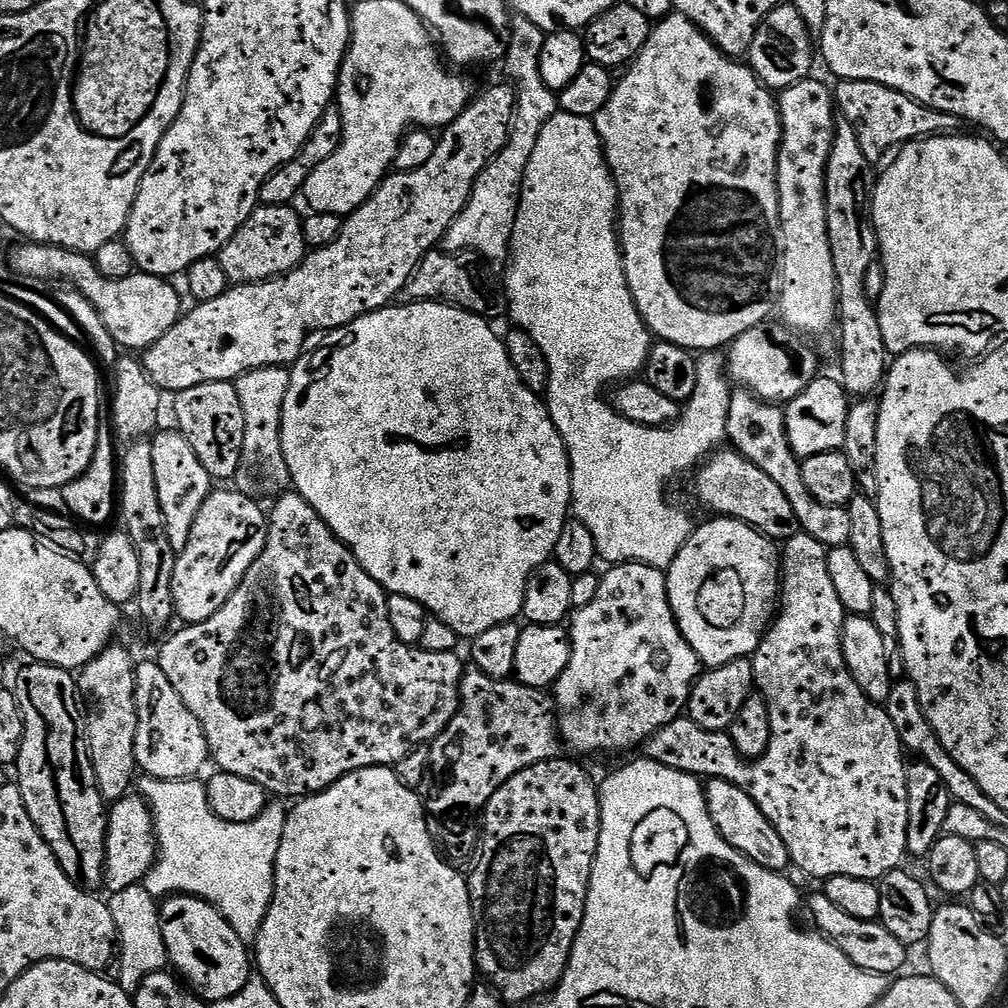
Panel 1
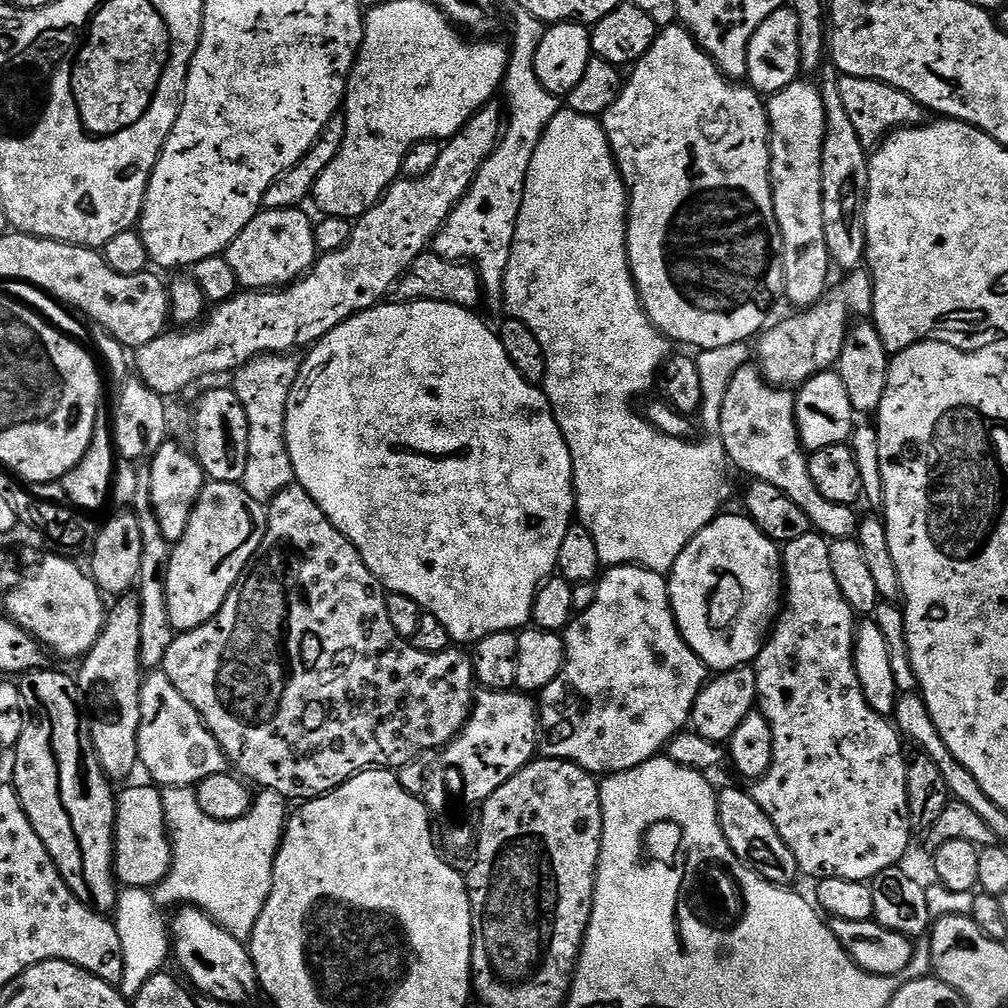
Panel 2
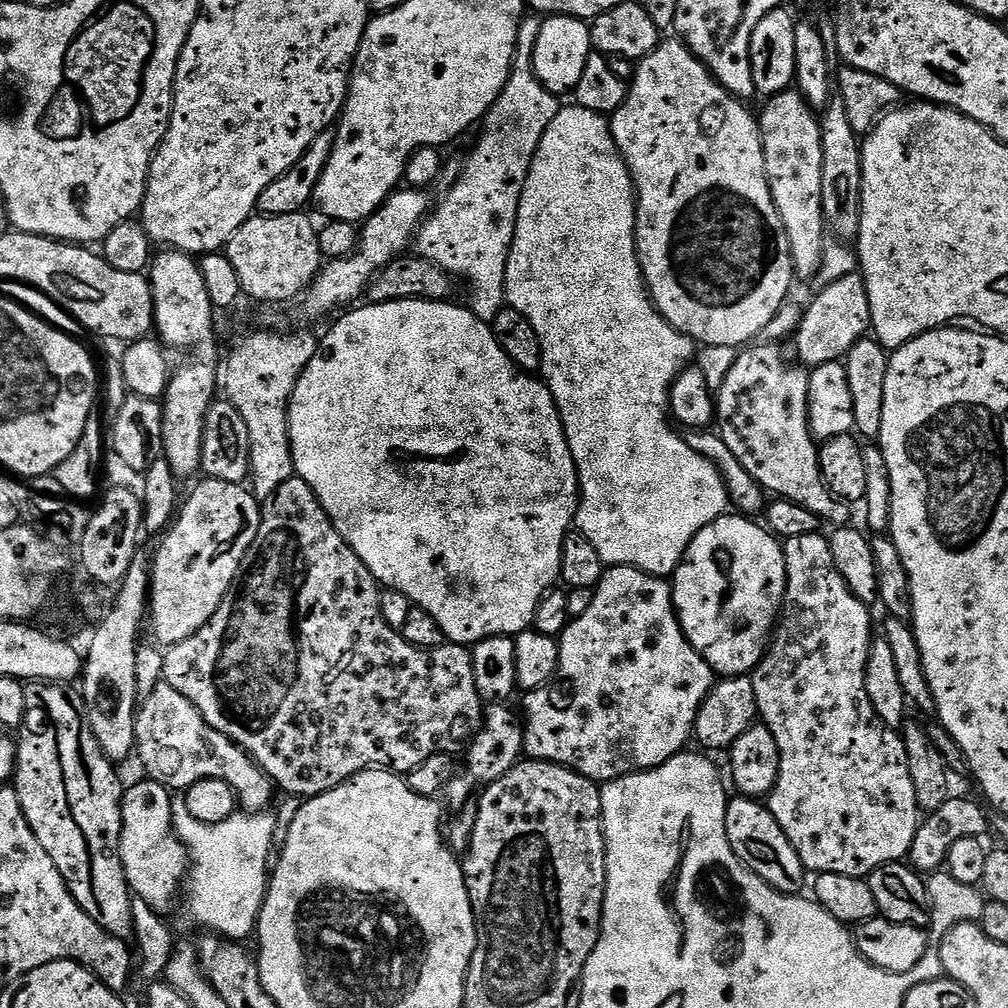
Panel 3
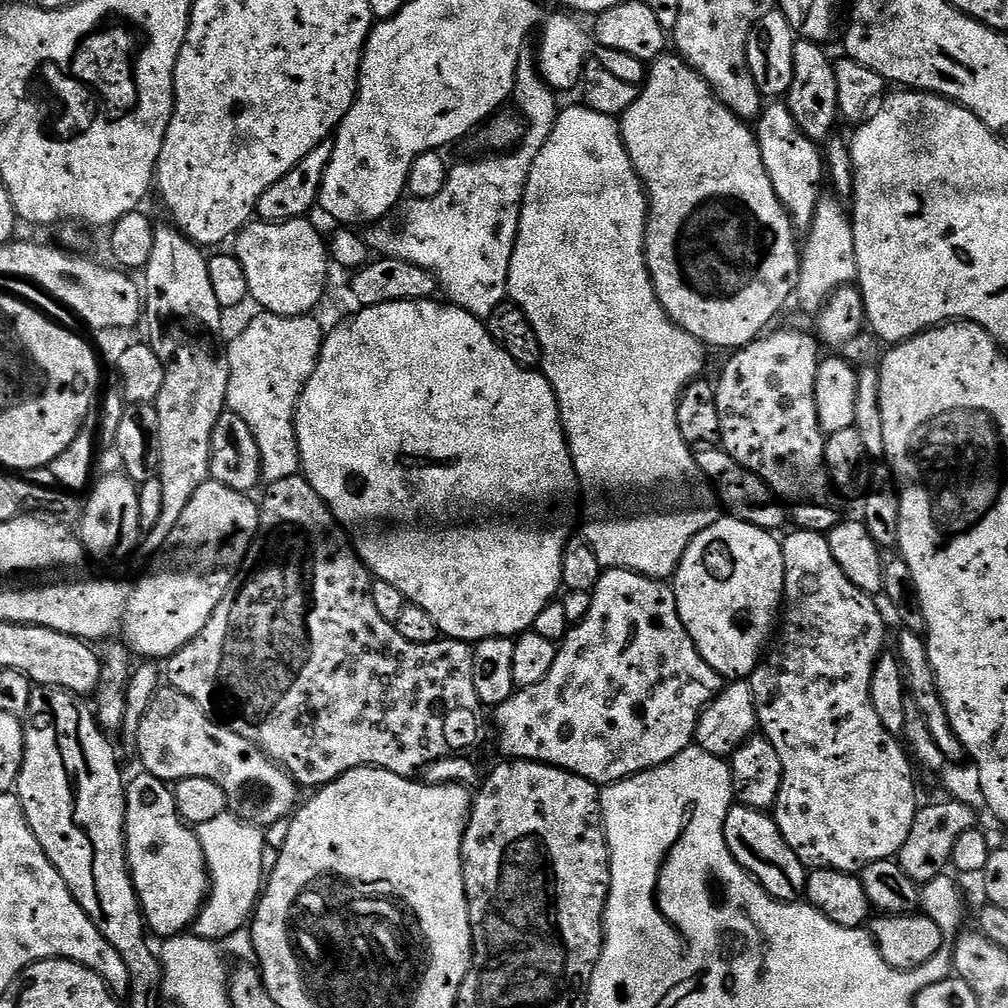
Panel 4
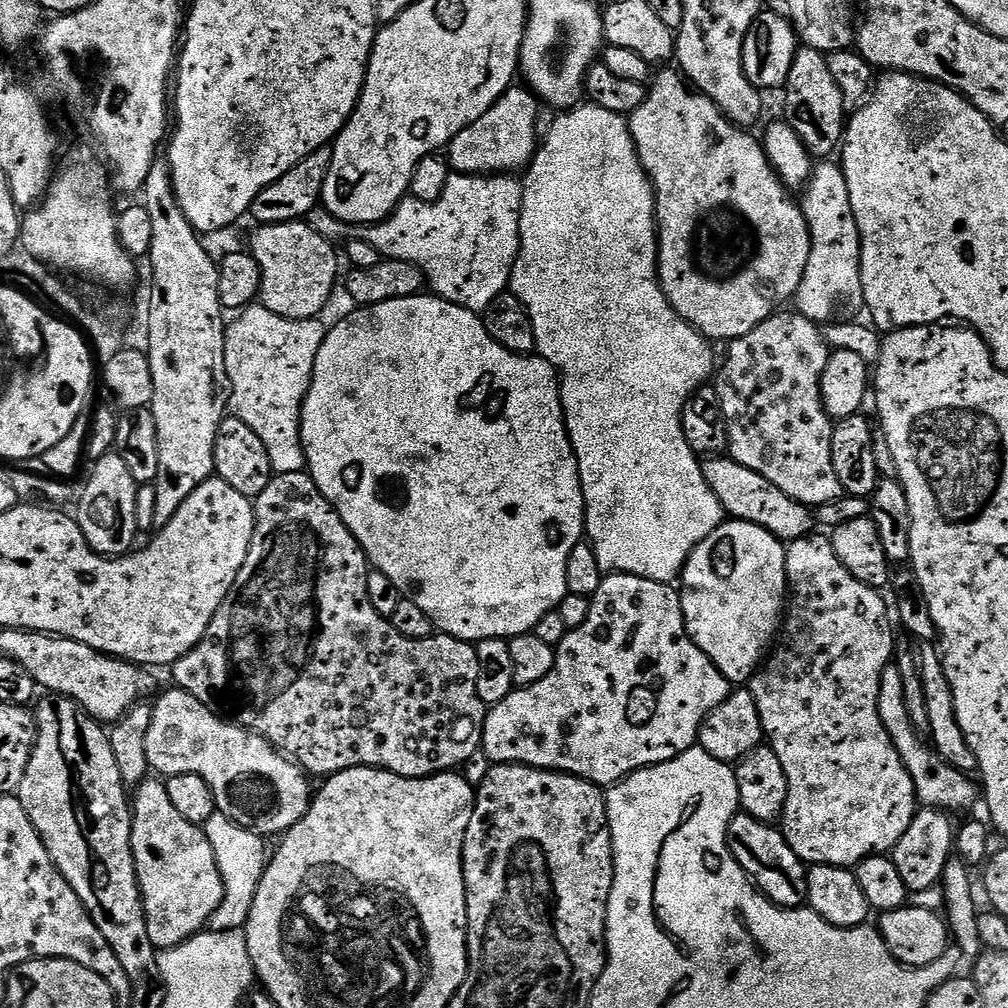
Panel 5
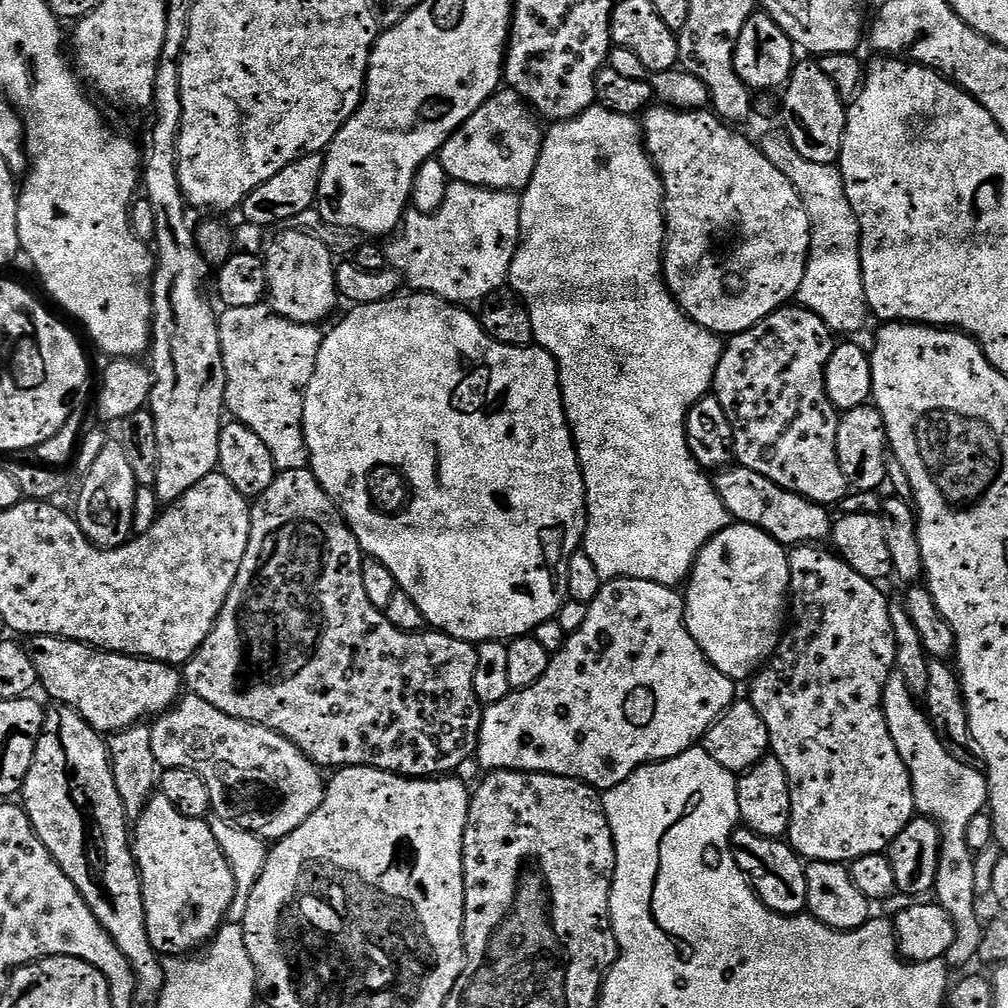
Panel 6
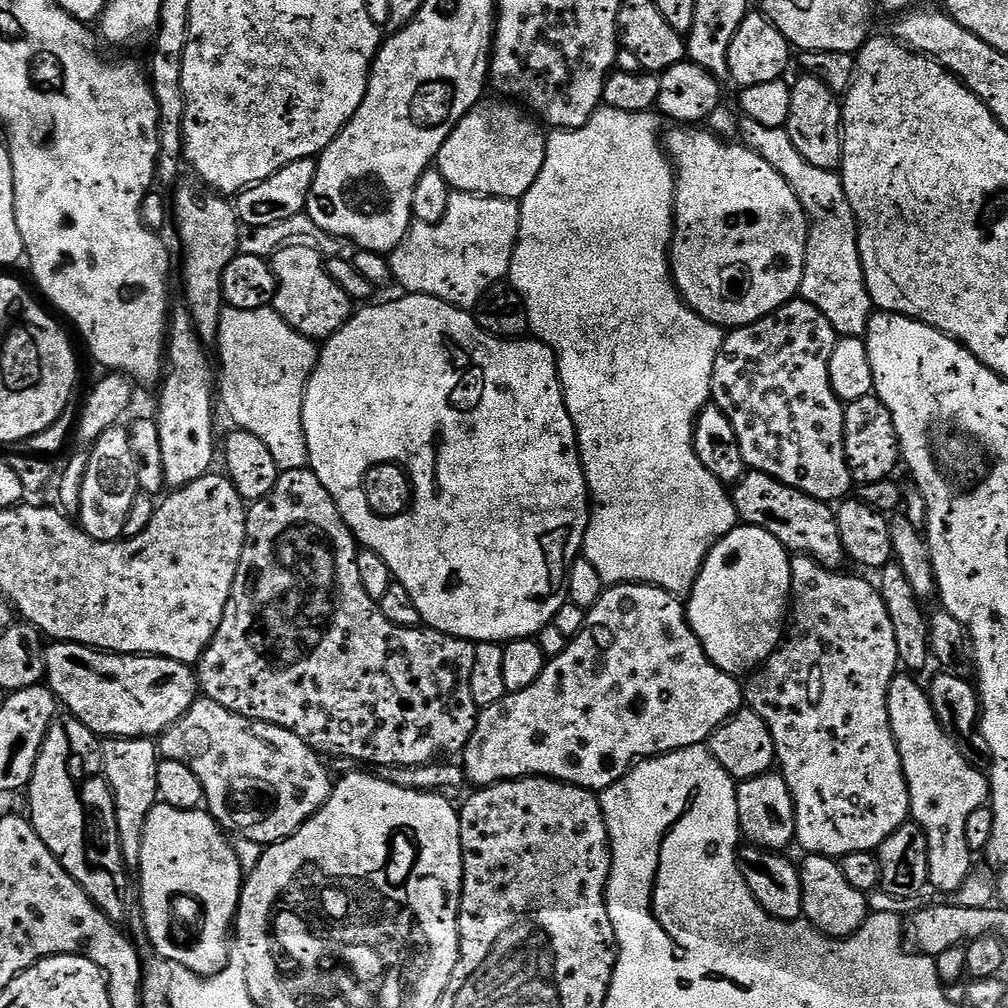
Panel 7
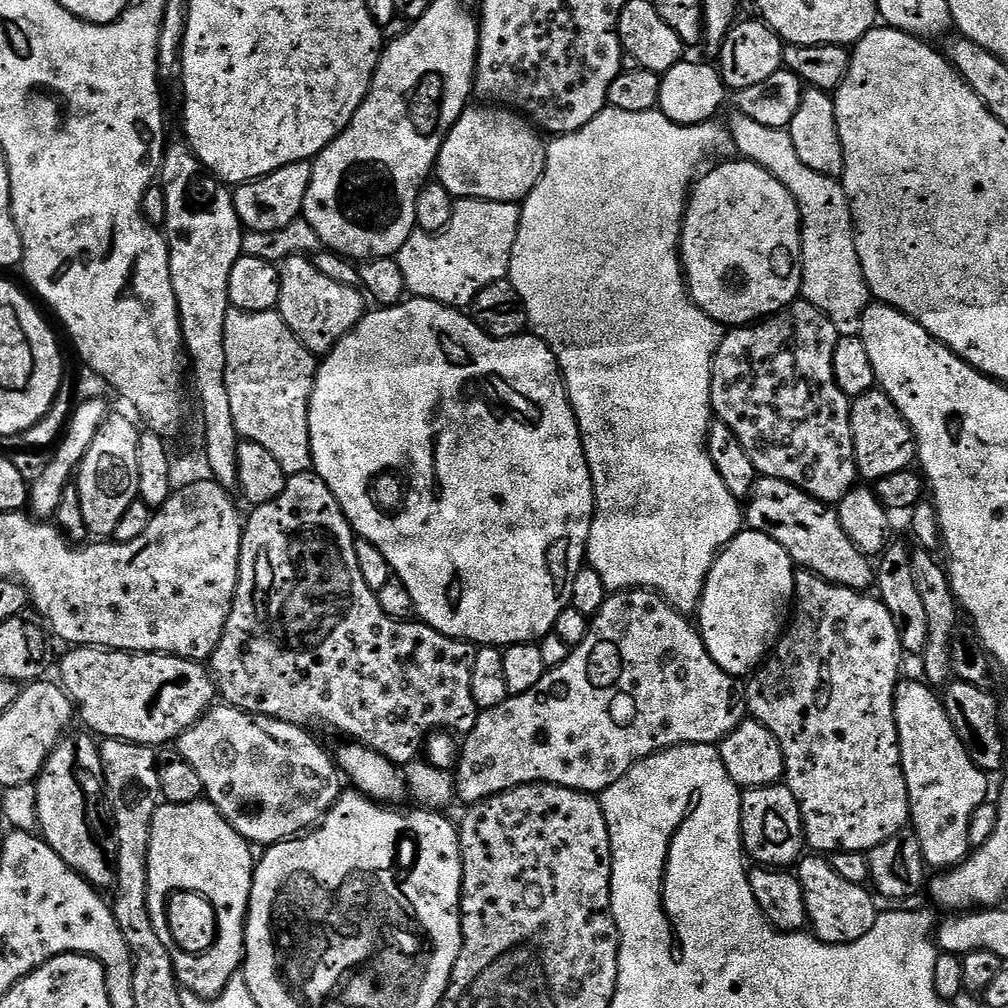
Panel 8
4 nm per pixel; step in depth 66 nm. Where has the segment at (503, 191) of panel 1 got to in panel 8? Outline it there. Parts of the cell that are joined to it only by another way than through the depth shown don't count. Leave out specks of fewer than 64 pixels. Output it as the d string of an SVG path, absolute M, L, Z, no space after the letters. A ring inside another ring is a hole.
M457 199L454 214L450 218L450 226L446 226L446 230L441 232L412 231L410 238L406 238L406 242L394 257L398 266L402 266L402 278L406 278L408 292L421 300L436 300L440 304L448 305L449 308L464 310L471 305L472 299L479 292L486 290L486 286L508 279L514 238L518 238L520 209L519 203Z

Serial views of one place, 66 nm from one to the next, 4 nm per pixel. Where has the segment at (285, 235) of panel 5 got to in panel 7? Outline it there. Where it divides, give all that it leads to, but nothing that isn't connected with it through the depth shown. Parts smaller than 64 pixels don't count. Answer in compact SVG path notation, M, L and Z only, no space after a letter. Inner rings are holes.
M288 244L277 250L270 263L276 275L275 315L281 316L295 332L301 332L310 341L323 342L352 317L354 302L346 290L330 278L325 257L320 257L318 249L308 244Z

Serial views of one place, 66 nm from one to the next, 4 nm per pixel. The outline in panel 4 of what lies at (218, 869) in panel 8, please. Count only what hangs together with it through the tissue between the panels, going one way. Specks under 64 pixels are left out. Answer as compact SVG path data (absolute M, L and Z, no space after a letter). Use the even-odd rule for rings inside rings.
M141 771L140 776L136 776L127 781L126 791L124 793L124 801L126 802L126 814L124 815L124 847L128 854L128 871L132 874L132 884L136 887L136 896L140 899L140 906L146 921L146 928L153 937L163 936L169 938L171 936L179 936L185 930L191 929L196 923L196 917L199 915L205 900L210 891L209 872L207 860L204 857L202 846L200 845L197 833L193 831L189 825L178 814L176 809L176 793L165 781L154 778L149 772Z

